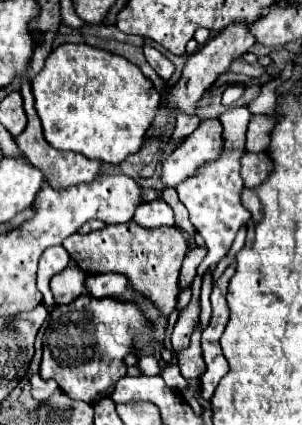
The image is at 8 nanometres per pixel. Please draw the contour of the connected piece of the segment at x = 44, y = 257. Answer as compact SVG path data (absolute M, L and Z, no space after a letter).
M51 246L41 254L39 270L37 270L37 288L43 294L43 302L47 306L54 306L55 301L50 290L50 280L53 274L65 270L69 264L69 254L63 246Z

